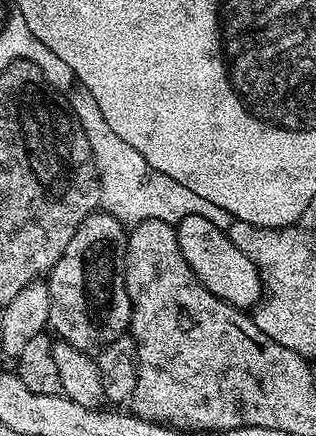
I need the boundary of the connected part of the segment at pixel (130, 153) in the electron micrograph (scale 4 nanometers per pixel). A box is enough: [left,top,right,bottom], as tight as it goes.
[69,86,232,230]

